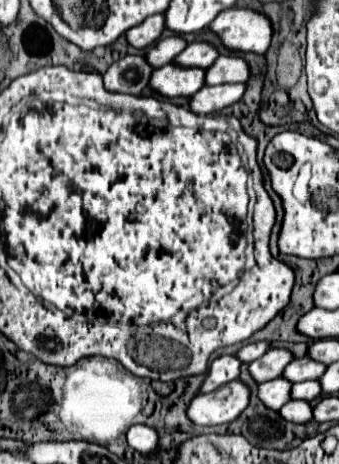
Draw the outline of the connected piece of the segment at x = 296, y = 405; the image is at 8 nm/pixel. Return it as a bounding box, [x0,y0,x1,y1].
[279,400,313,424]

